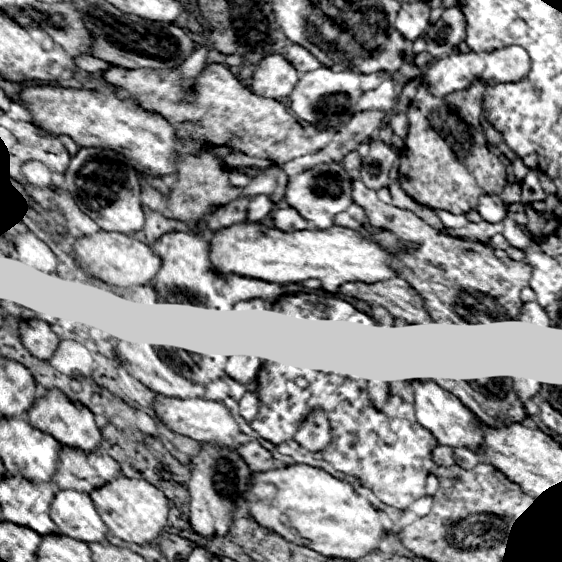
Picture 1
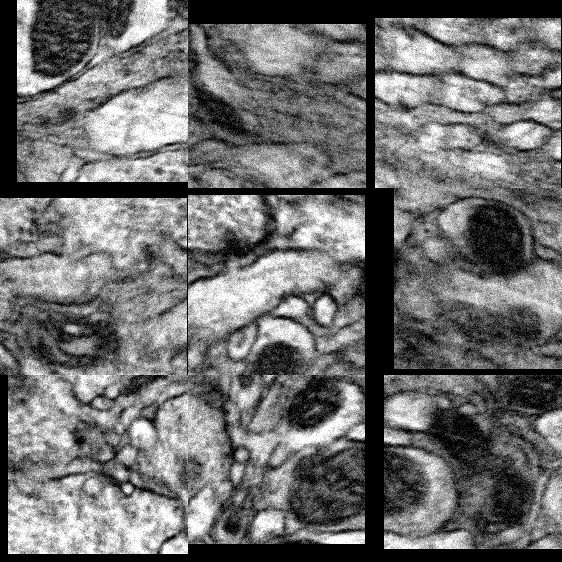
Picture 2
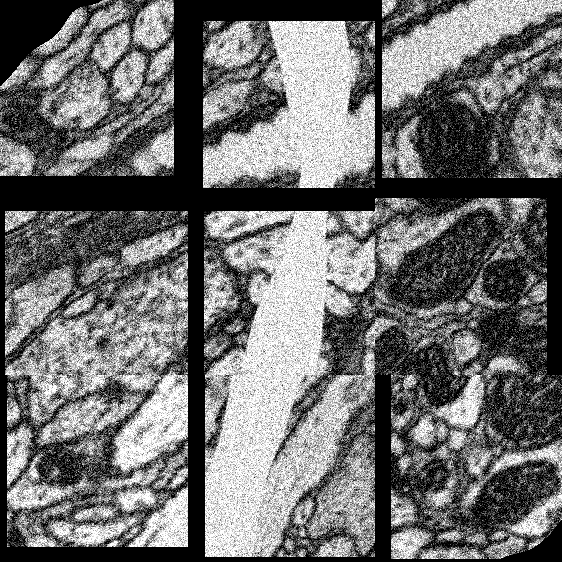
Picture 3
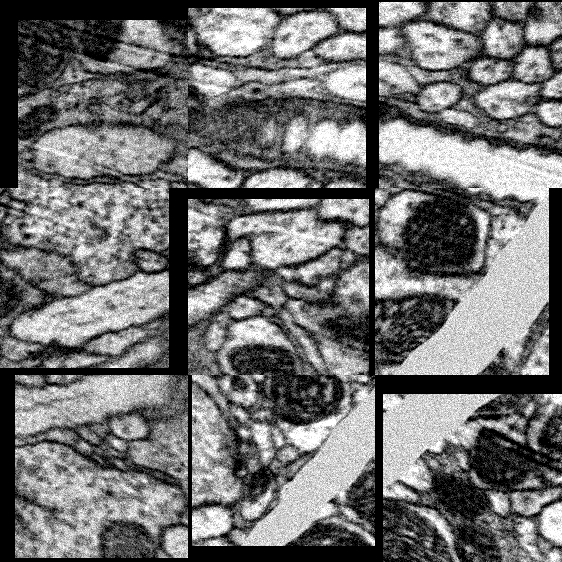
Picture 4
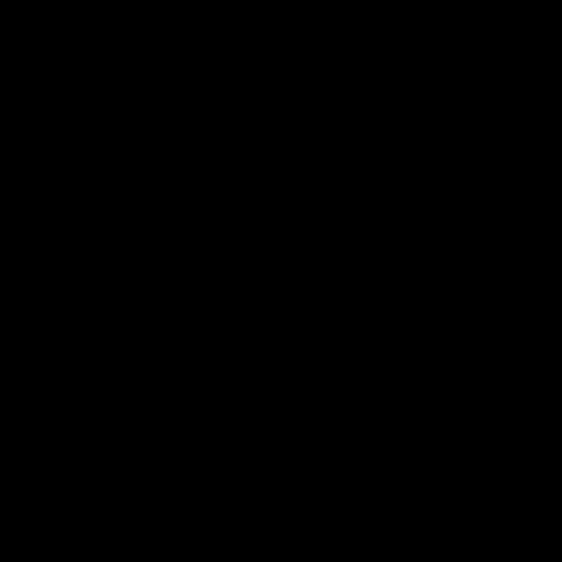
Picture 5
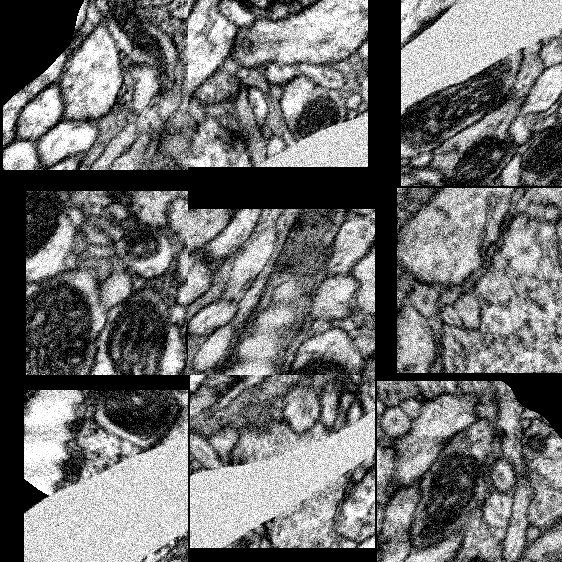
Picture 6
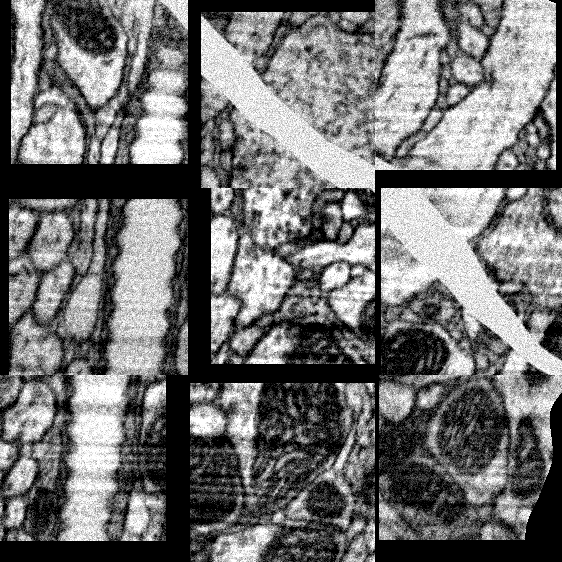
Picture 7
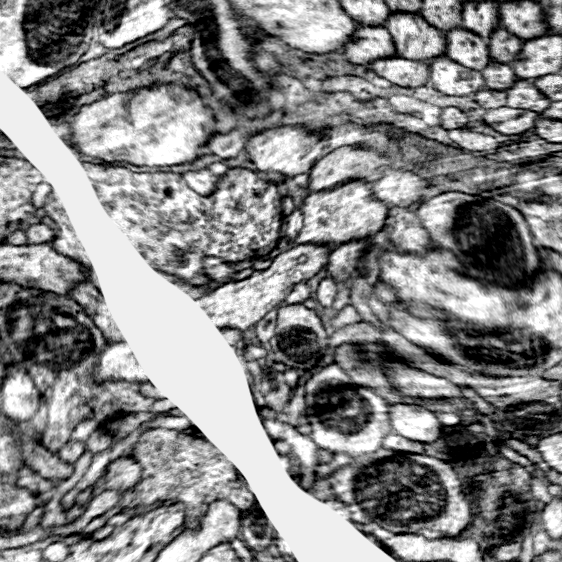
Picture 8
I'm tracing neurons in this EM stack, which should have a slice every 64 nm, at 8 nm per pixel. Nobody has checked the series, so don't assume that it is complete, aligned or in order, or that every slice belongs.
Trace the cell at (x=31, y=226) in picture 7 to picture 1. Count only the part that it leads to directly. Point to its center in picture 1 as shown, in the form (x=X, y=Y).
(x=74, y=513)

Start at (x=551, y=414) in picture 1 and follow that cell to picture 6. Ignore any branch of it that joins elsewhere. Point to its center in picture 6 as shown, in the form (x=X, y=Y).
(x=502, y=474)

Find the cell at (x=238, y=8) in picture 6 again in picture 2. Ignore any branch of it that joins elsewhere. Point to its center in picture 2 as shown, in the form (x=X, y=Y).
(x=290, y=215)

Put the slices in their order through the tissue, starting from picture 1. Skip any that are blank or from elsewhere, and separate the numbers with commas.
1, 2, 8, 6, 4, 3, 7

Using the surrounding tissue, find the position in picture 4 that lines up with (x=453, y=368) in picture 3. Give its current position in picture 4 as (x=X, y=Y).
(x=341, y=408)

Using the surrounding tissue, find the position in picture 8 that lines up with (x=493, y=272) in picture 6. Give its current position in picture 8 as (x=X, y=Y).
(x=138, y=175)

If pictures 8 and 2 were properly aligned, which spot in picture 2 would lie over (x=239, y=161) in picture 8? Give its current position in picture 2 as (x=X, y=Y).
(x=214, y=166)

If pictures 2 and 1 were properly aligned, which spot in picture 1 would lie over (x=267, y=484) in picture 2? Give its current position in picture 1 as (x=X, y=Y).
(x=394, y=59)

